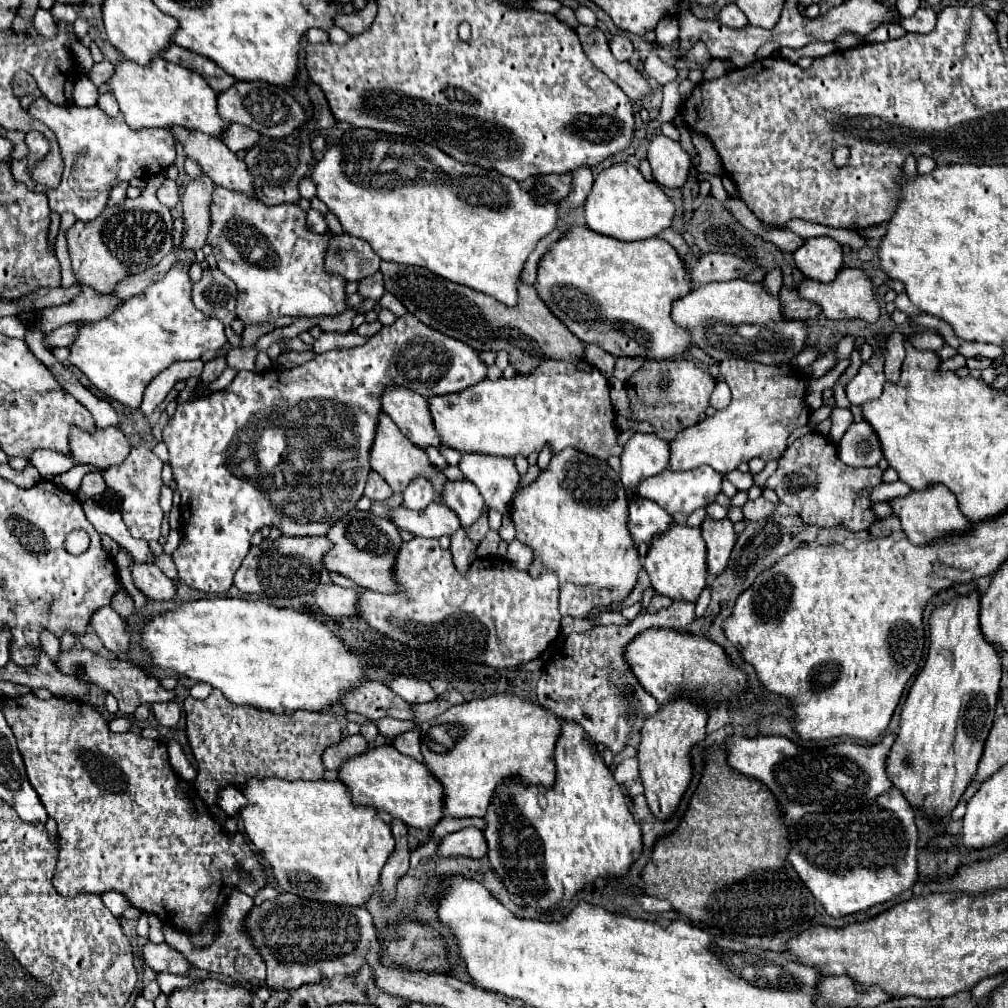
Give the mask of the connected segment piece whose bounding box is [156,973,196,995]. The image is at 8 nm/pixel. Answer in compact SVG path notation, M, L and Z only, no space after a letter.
M158 973L156 975L156 981L158 981L158 985L160 985L160 989L162 989L164 995L172 993L178 987L184 987L184 985L194 983L194 979L196 977L182 977L182 975L170 975L170 973Z

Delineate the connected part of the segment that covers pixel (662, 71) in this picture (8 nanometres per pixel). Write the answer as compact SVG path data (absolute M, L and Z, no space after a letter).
M654 53L648 55L648 59L646 59L646 63L644 63L644 69L646 69L646 73L648 73L650 77L654 77L660 85L666 85L668 81L674 81L676 75L678 75L678 71L676 71L674 67L668 67L666 63L662 63Z

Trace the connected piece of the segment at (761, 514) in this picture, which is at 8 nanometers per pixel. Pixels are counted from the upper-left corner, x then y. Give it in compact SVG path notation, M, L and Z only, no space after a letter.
M758 497L756 501L746 501L746 505L742 507L742 513L744 513L744 519L746 521L758 521L758 519L764 519L768 515L772 515L776 511L776 507L768 501L764 501L764 497Z

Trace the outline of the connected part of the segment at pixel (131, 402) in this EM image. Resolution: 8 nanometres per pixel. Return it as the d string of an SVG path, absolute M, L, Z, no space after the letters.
M176 265L160 281L150 285L146 291L120 303L112 311L112 315L108 315L100 321L94 321L94 323L80 321L78 335L76 335L74 343L68 347L70 349L68 363L72 367L80 369L88 377L92 387L102 391L106 397L120 401L124 407L138 409L142 403L144 389L160 371L164 371L166 367L170 367L176 361L198 359L204 351L220 349L228 341L222 321L198 311L190 299L190 291L192 291L192 283L188 279L188 265Z

